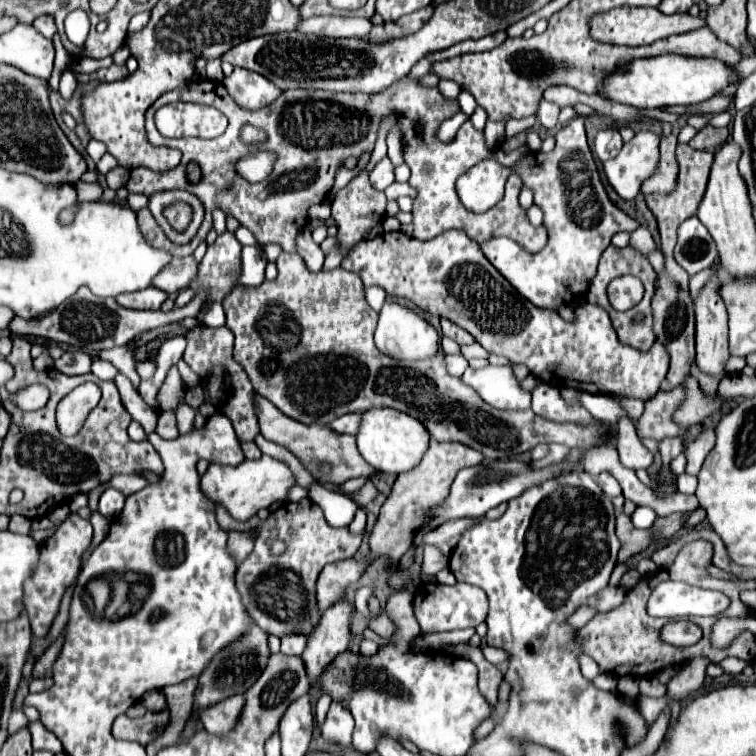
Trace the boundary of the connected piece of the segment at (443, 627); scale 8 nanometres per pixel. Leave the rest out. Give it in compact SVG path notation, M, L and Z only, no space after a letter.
M425 582L413 596L415 618L423 634L429 632L449 632L459 628L475 628L487 618L487 596L481 588L457 582L455 586L445 586L439 582Z

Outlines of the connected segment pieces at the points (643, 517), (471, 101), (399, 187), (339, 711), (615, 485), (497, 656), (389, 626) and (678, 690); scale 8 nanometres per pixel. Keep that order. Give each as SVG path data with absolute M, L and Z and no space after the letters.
M639 506L639 508L635 510L635 514L631 516L631 520L633 520L633 526L635 526L635 528L648 529L653 526L653 522L657 520L657 514L655 514L655 510L649 508L649 506Z
M463 90L463 92L459 94L459 106L461 106L461 110L463 110L465 114L469 114L469 116L471 116L477 104L475 104L475 98L473 98L469 92L465 92L465 90Z
M393 182L393 184L385 190L385 196L387 196L389 200L397 200L399 196L411 196L411 198L415 198L415 196L417 196L417 192L415 192L415 188L411 188L409 184Z
M333 702L327 716L325 716L321 732L327 740L341 744L341 746L349 746L351 732L353 732L353 716L351 716L349 708L341 702Z
M603 472L603 474L597 476L597 484L601 486L601 490L603 490L609 498L615 498L615 496L622 495L622 489L621 486L619 486L619 482L617 482L611 474L607 474L607 472Z
M481 642L481 650L483 650L483 656L485 656L491 664L495 664L497 668L503 668L503 666L507 664L507 658L505 658L505 652L503 652L503 650L491 648L491 646L487 646L485 642Z
M377 616L377 618L373 618L373 624L371 624L369 628L375 630L379 636L385 636L385 638L389 638L389 636L393 636L393 632L397 632L395 624L393 624L387 616Z
M695 660L693 664L683 666L667 684L667 696L671 700L685 700L691 692L703 688L705 682L705 666L709 660Z

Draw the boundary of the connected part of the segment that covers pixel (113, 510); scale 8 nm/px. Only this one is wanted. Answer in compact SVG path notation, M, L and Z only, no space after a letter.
M107 488L101 498L99 498L99 512L107 520L115 520L125 506L125 494L119 492L117 488Z

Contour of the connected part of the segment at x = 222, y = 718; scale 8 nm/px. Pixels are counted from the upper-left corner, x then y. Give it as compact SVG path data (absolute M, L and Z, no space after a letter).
M235 694L213 706L207 706L201 710L195 708L195 714L199 716L199 722L207 732L223 736L237 722L237 710L241 710L241 704L243 704L243 696Z

